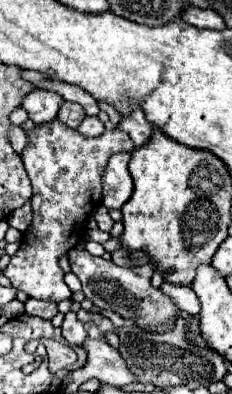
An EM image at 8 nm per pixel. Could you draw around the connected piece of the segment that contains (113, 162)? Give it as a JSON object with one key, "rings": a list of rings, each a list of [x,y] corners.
{"rings":[[[120,152],[108,160],[108,166],[102,176],[102,206],[106,206],[108,210],[122,208],[124,202],[132,196],[134,184],[128,172],[130,158],[130,152]]]}

